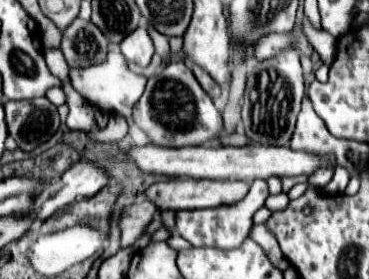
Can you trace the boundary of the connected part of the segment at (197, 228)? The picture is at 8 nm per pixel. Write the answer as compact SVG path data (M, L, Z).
M257 179L253 181L247 197L235 205L215 207L215 209L197 209L197 211L177 211L175 233L187 239L193 247L223 247L223 249L239 247L253 225L255 211L265 205L265 197L269 197L267 183L263 179Z

